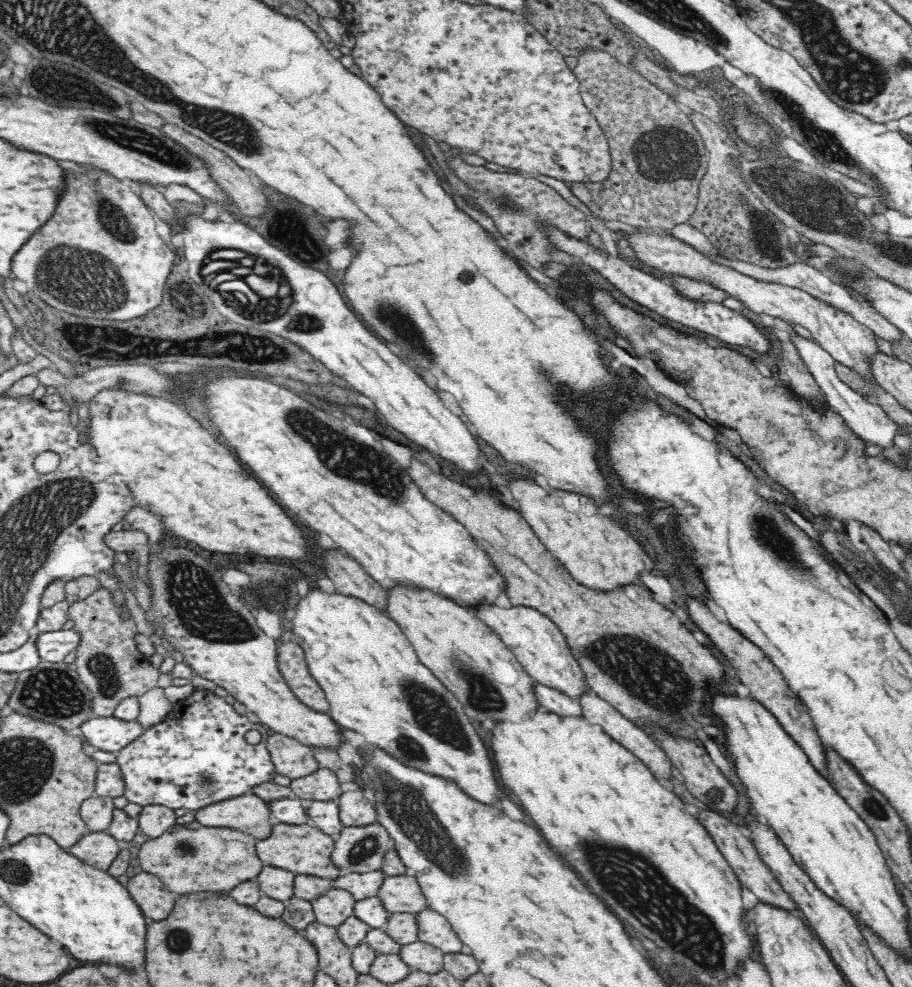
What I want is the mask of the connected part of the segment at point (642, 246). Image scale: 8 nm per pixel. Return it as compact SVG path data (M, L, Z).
M608 221L607 224L610 230L619 236L620 243L628 245L628 247L634 251L635 258L645 266L656 269L657 272L662 272L669 276L676 275L686 279L692 279L701 284L708 284L713 288L718 288L719 290L726 292L728 296L738 298L738 300L743 302L746 308L749 308L752 312L768 314L768 316L781 318L786 322L792 322L792 324L800 324L800 326L803 326L811 333L814 340L816 340L826 352L829 352L832 355L832 358L835 358L838 363L853 368L856 372L863 374L865 378L872 378L872 373L870 373L870 367L868 367L868 361L866 360L868 360L868 356L872 356L874 352L879 351L878 345L874 333L862 323L854 320L852 316L831 307L826 303L820 302L820 300L798 288L791 288L779 283L768 283L764 282L764 280L756 280L751 276L746 276L746 274L738 272L735 268L724 266L713 260L710 255L702 253L692 247L692 245L674 237L669 233L669 230L658 230L657 232L654 232L651 228L635 228L629 226L626 222L618 221Z

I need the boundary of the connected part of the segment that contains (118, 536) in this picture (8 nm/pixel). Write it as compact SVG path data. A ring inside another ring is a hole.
M128 530L121 532L108 532L104 536L104 544L115 553L127 553L135 555L139 559L138 576L143 582L148 582L146 572L149 564L149 536L140 530Z

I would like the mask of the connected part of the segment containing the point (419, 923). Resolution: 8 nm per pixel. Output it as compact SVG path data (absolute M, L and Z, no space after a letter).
M429 906L416 915L417 940L440 949L443 953L460 953L463 942L446 917Z

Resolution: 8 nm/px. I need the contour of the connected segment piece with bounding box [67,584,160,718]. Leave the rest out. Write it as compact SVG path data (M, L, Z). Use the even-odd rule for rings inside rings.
M100 584L90 596L68 606L67 618L74 622L80 642L74 652L76 673L92 693L90 717L112 717L114 709L128 697L139 697L156 688L160 672L138 651L134 637L136 624L124 600L117 602L111 588Z

